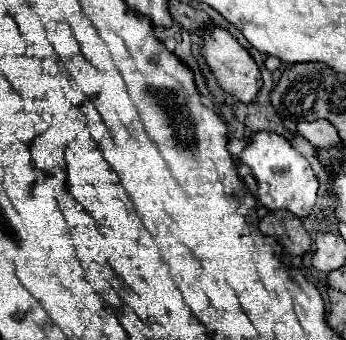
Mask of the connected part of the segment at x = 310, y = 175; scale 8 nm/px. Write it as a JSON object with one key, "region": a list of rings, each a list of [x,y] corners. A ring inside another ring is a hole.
{"region":[[[254,132],[248,146],[240,152],[238,160],[246,164],[256,182],[258,182],[258,202],[268,208],[268,212],[274,210],[288,210],[296,218],[308,218],[314,204],[316,204],[316,192],[318,192],[318,178],[310,166],[310,162],[292,148],[292,144],[278,134],[272,132]]]}

